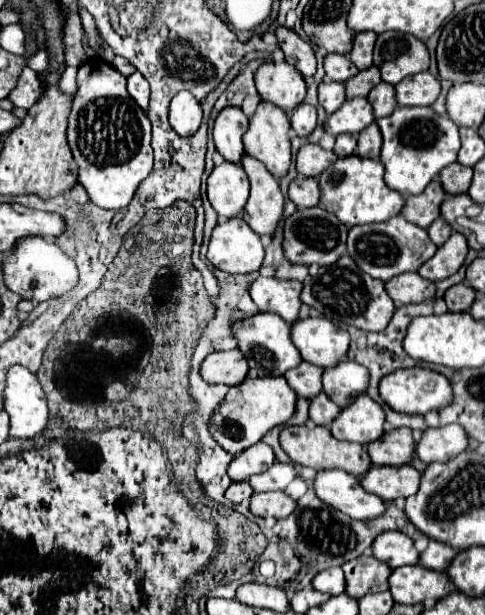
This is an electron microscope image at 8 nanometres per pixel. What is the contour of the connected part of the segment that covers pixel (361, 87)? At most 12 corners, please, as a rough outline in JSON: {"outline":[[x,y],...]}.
{"outline":[[373,65],[345,81],[347,99],[367,97],[381,83]]}

